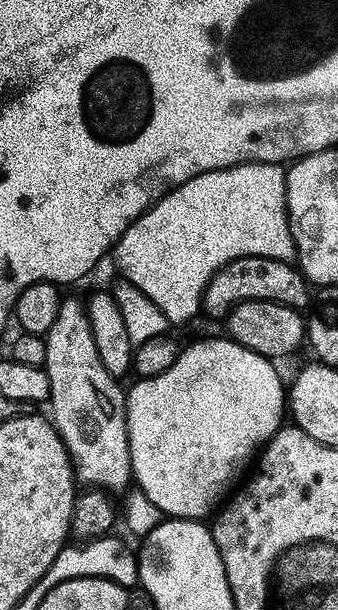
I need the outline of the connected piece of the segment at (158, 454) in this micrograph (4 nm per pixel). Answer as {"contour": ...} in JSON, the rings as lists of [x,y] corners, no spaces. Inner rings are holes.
{"contour":[[[229,337],[221,338],[202,339],[199,343],[192,344],[191,347],[183,346],[179,350],[176,361],[172,361],[172,365],[168,369],[164,369],[159,375],[153,375],[147,379],[139,378],[137,380],[138,384],[126,391],[126,428],[128,429],[128,441],[130,442],[132,479],[137,490],[144,492],[148,501],[152,501],[152,505],[159,507],[163,516],[166,517],[193,519],[195,521],[205,520],[207,518],[205,515],[208,514],[207,516],[209,516],[227,498],[231,488],[243,478],[242,470],[246,466],[248,466],[247,468],[251,466],[255,456],[261,452],[262,448],[266,446],[266,442],[277,433],[278,428],[283,426],[284,423],[284,412],[288,407],[288,391],[284,386],[284,379],[282,383],[277,369],[274,368],[277,366],[260,353],[252,353],[252,349],[234,342],[233,339]]]}

